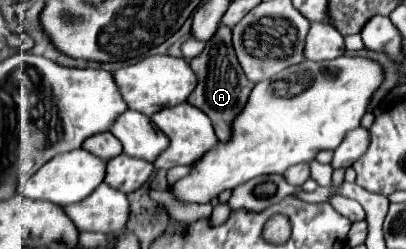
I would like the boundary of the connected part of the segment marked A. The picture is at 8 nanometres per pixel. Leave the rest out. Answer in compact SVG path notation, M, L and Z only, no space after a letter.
M219 26L215 36L207 42L203 54L193 58L189 64L195 70L199 84L187 102L197 106L199 110L203 110L213 120L215 132L221 142L225 142L225 144L231 142L231 124L235 122L235 116L239 116L239 112L245 108L251 88L255 86L253 82L247 80L247 76L243 74L243 70L235 58L235 52L231 46L231 28Z

